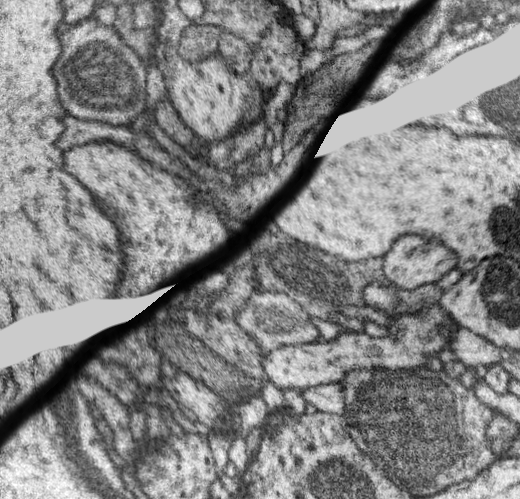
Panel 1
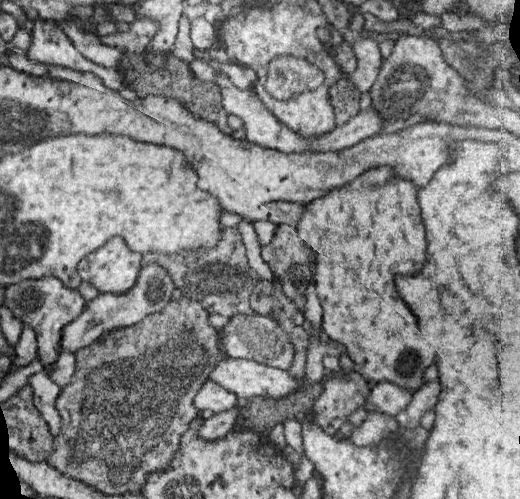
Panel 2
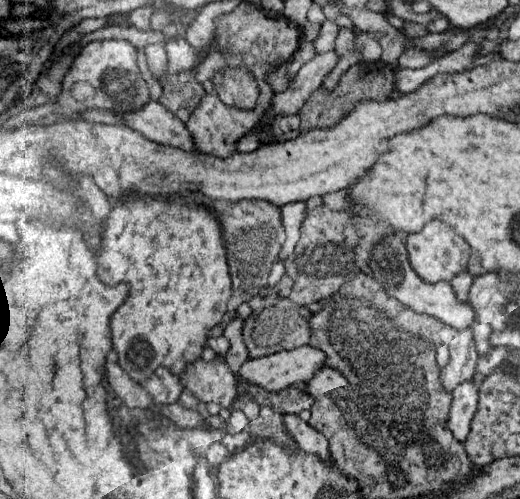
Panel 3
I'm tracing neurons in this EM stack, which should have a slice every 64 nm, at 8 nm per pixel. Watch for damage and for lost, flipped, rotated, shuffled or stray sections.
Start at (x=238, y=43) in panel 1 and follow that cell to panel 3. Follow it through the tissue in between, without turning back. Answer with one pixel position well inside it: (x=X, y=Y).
(x=235, y=87)

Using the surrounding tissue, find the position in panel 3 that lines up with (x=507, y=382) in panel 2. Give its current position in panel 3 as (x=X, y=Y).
(x=18, y=383)

